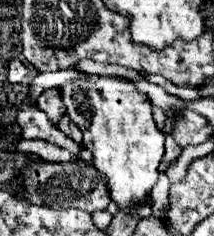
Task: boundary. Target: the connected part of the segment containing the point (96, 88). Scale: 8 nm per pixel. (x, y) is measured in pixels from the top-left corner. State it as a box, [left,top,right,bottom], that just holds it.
[64,76,164,214]

